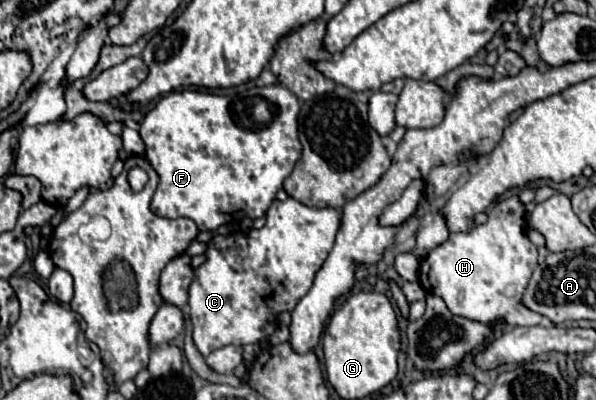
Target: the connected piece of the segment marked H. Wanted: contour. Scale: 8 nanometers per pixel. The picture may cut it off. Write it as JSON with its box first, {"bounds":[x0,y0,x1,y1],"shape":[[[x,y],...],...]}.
{"bounds":[419,197,541,325],"shape":[[[517,197],[497,203],[489,211],[489,221],[477,225],[471,233],[451,233],[449,239],[437,245],[427,257],[421,259],[419,281],[425,291],[439,295],[453,315],[477,321],[477,323],[507,323],[515,325],[539,325],[541,315],[523,305],[523,293],[531,279],[531,273],[537,267],[537,249],[525,235],[525,207]]]}

